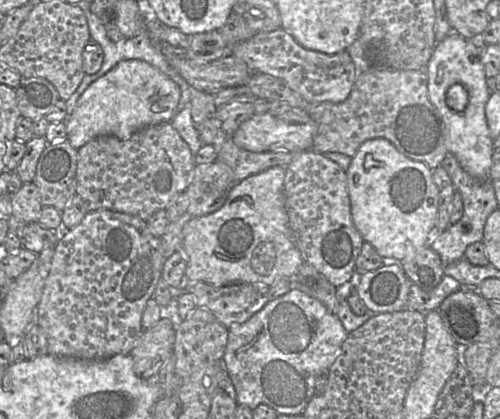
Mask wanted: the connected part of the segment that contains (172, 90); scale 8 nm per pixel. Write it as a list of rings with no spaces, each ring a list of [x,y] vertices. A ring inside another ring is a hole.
[[[120,61],[82,93],[65,122],[67,139],[77,150],[98,136],[127,140],[143,128],[171,122],[177,113],[180,94],[180,87],[148,62]]]

